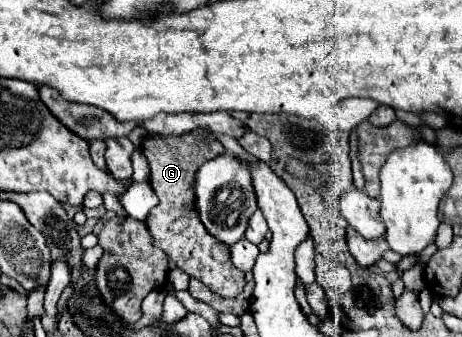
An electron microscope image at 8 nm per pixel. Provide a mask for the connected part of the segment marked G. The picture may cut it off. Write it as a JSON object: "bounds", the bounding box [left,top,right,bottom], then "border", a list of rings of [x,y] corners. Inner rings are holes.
{"bounds":[141,130,245,298],"border":[[[195,130],[185,136],[147,136],[141,152],[149,160],[151,166],[151,188],[155,190],[159,204],[151,210],[147,218],[147,228],[153,236],[155,246],[163,248],[165,254],[185,270],[191,278],[197,278],[203,282],[209,290],[219,294],[221,298],[231,298],[241,294],[245,286],[245,274],[237,270],[231,262],[229,246],[223,246],[213,238],[195,212],[193,202],[193,178],[201,164],[209,162],[211,158],[225,152],[225,148],[219,142],[207,140],[209,132]]]}

